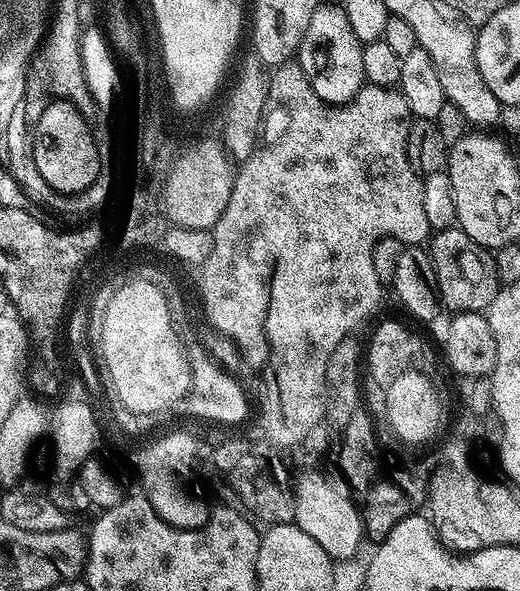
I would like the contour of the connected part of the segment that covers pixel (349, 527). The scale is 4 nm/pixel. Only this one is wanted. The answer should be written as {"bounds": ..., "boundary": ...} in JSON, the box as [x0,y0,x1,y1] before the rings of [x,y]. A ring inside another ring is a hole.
{"bounds":[294,472,365,561],"boundary":[[[307,472],[299,481],[294,481],[295,523],[301,530],[305,530],[305,534],[309,534],[309,538],[313,538],[313,542],[317,542],[317,546],[321,546],[321,550],[325,550],[325,554],[331,556],[332,561],[354,561],[360,555],[359,547],[365,544],[363,515],[359,512],[359,506],[347,481],[342,475],[334,475],[330,476],[327,472]]]}

